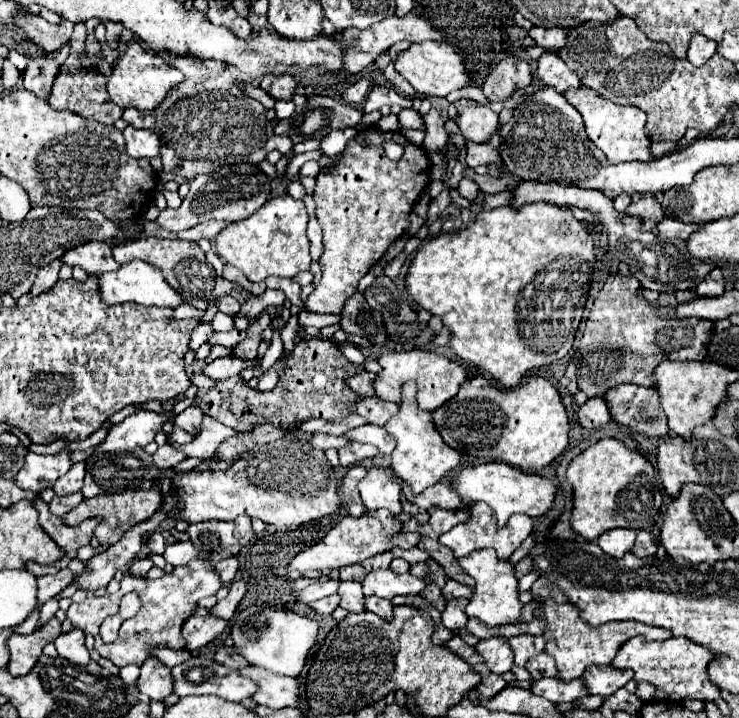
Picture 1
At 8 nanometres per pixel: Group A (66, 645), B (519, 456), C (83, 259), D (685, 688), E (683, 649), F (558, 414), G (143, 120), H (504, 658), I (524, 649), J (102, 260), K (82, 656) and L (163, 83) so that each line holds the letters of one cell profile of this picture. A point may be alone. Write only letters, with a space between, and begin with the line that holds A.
A K
B F
C J
D E
G
H
I
L

